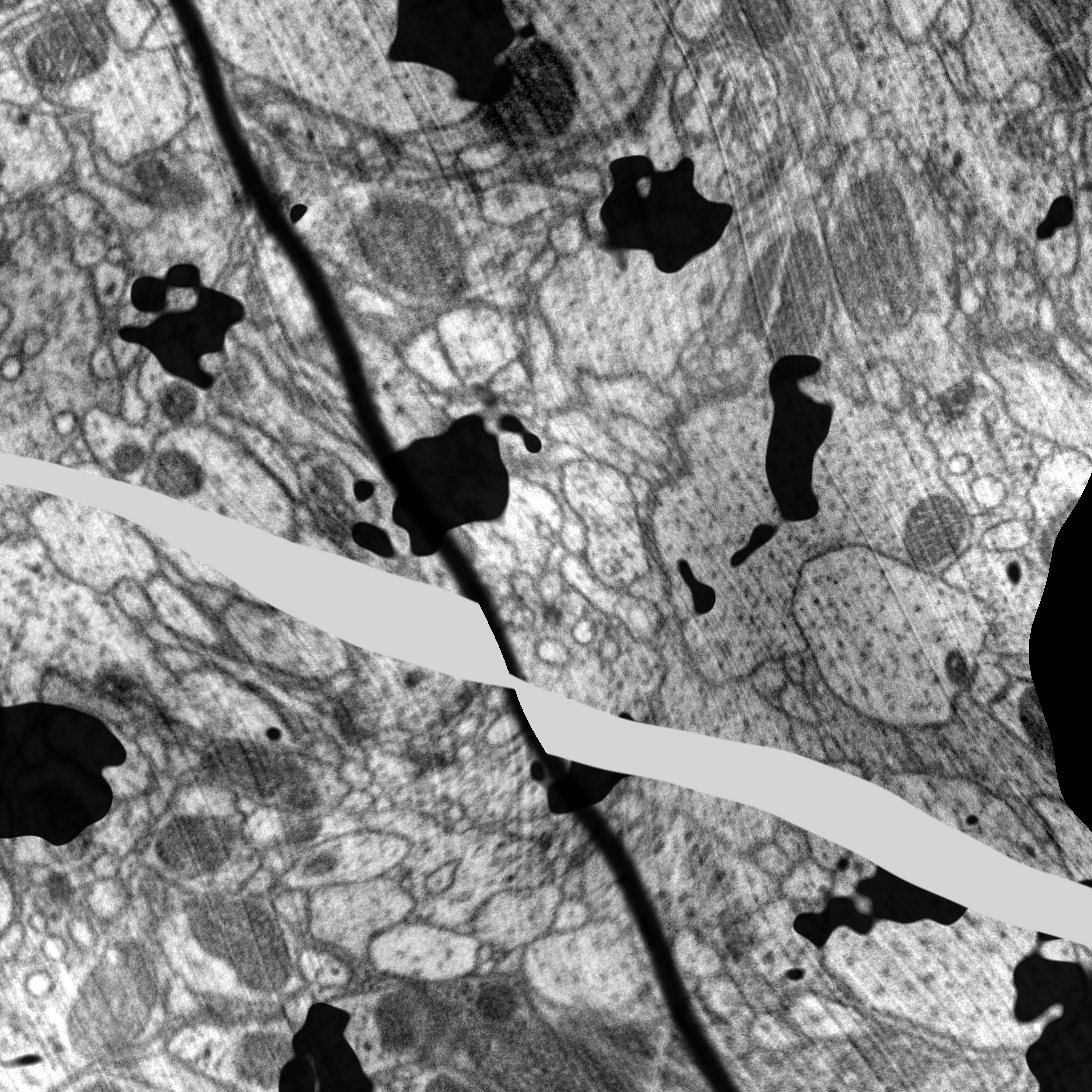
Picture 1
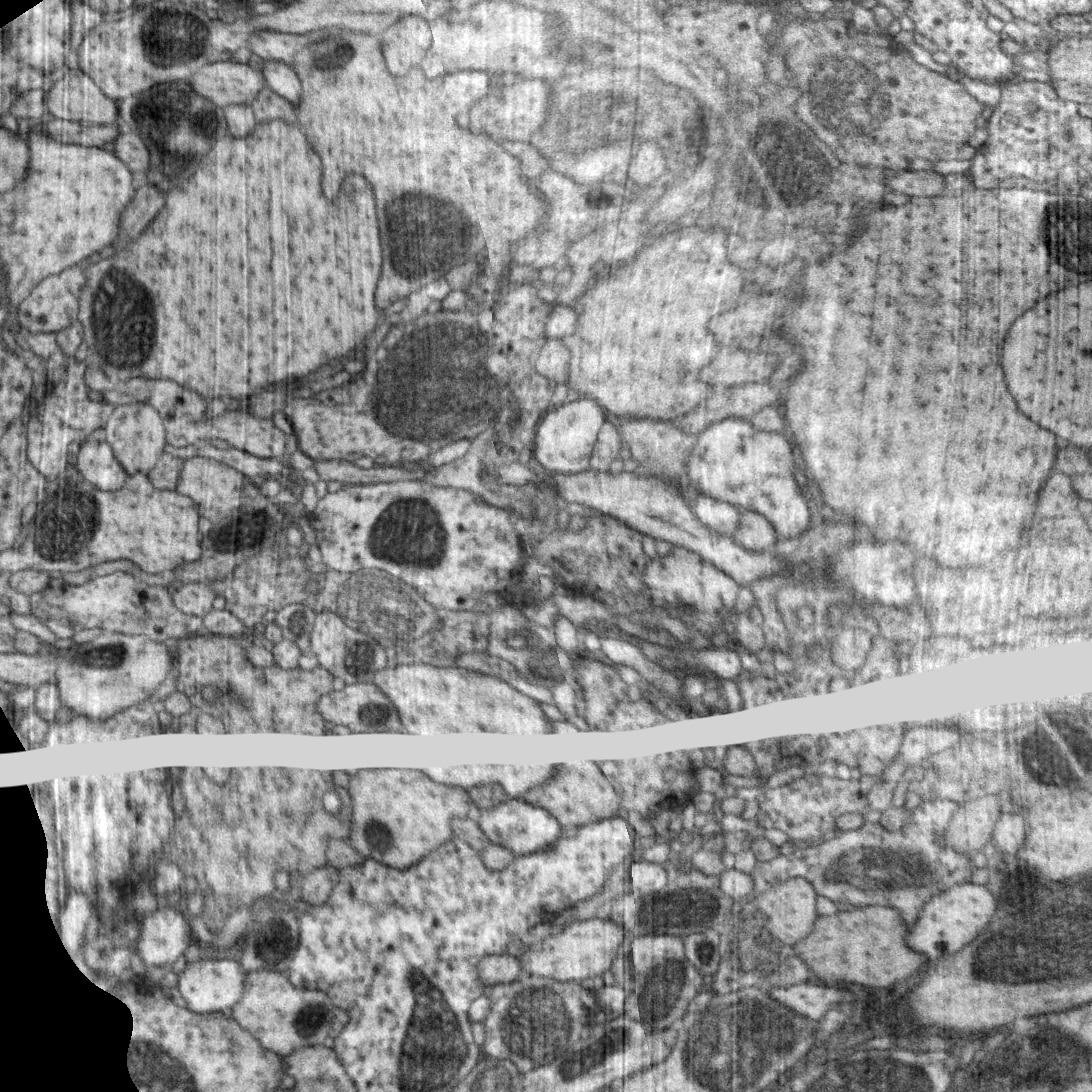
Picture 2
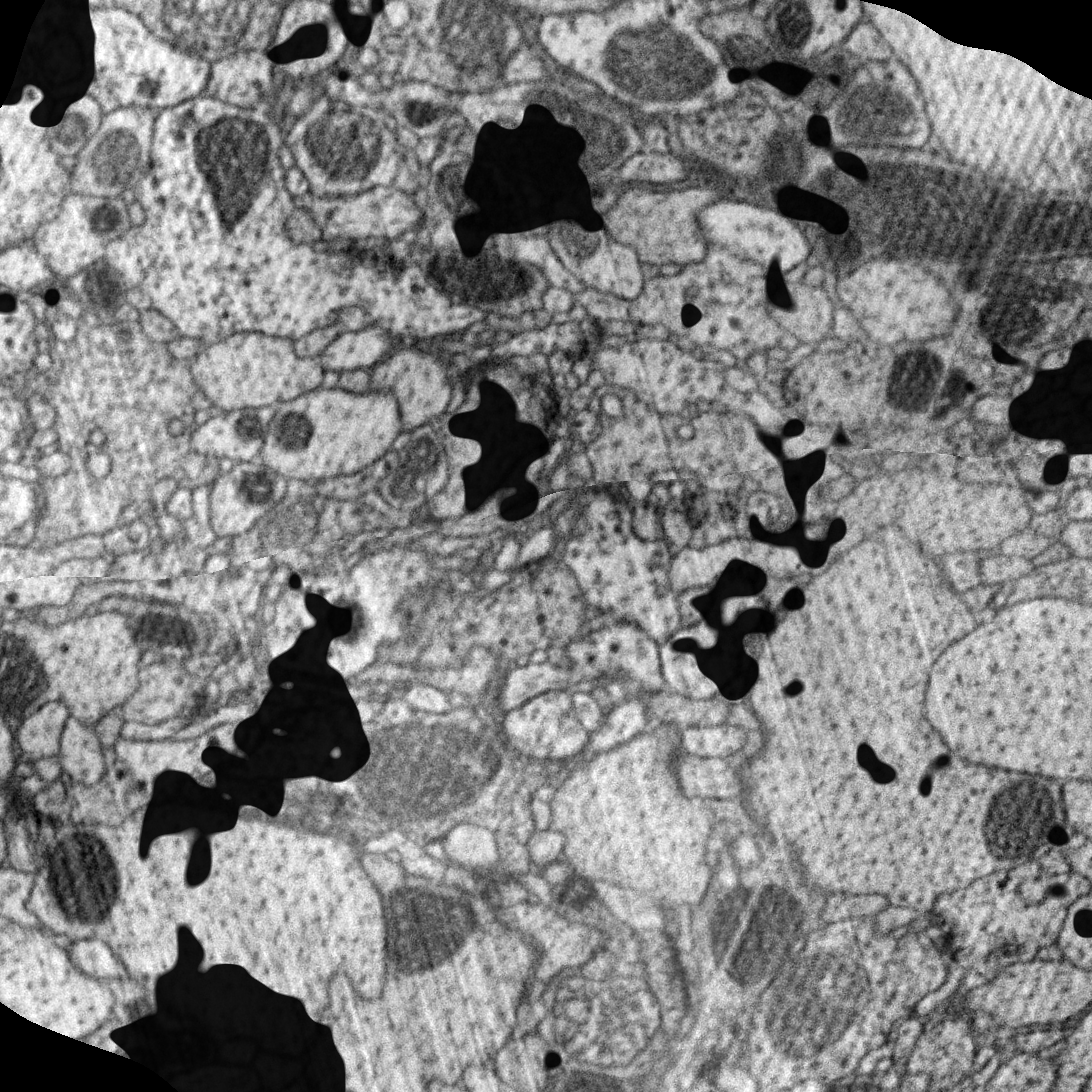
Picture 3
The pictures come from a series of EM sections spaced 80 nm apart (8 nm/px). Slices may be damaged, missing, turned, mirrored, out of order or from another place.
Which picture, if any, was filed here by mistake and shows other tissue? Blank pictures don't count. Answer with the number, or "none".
none

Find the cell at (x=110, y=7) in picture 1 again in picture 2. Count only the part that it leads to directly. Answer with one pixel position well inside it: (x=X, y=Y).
(x=95, y=461)

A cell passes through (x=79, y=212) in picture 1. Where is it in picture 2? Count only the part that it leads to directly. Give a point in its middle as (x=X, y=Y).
(x=197, y=599)

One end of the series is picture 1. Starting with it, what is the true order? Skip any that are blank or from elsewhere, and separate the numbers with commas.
1, 3, 2

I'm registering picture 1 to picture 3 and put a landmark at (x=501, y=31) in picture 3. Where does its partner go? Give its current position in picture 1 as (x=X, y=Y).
(x=138, y=1021)

